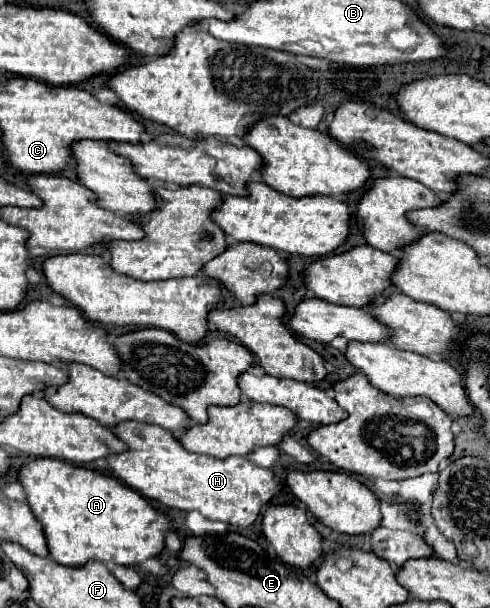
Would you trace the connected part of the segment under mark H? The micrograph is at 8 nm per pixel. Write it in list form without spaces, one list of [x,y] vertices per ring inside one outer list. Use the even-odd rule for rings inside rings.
[[[122,423],[114,433],[130,447],[122,455],[110,455],[108,463],[114,475],[128,487],[150,501],[180,511],[198,511],[206,519],[224,521],[236,527],[250,527],[262,507],[282,495],[282,489],[270,469],[254,465],[248,457],[230,457],[226,461],[210,459],[210,455],[190,453],[178,437],[162,427],[146,427],[146,423]]]

